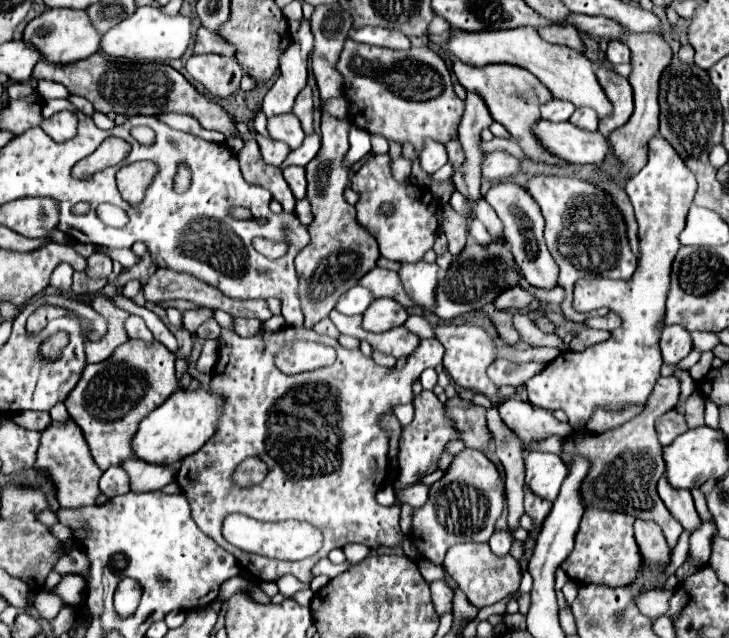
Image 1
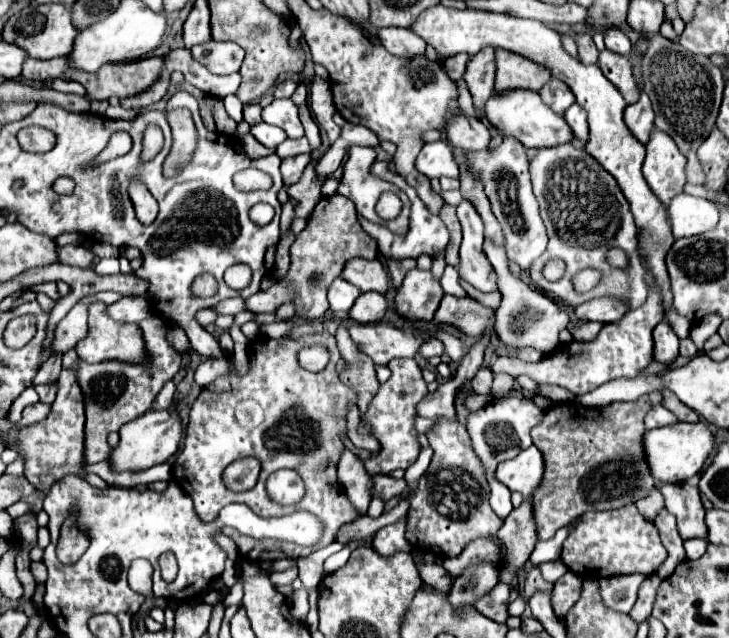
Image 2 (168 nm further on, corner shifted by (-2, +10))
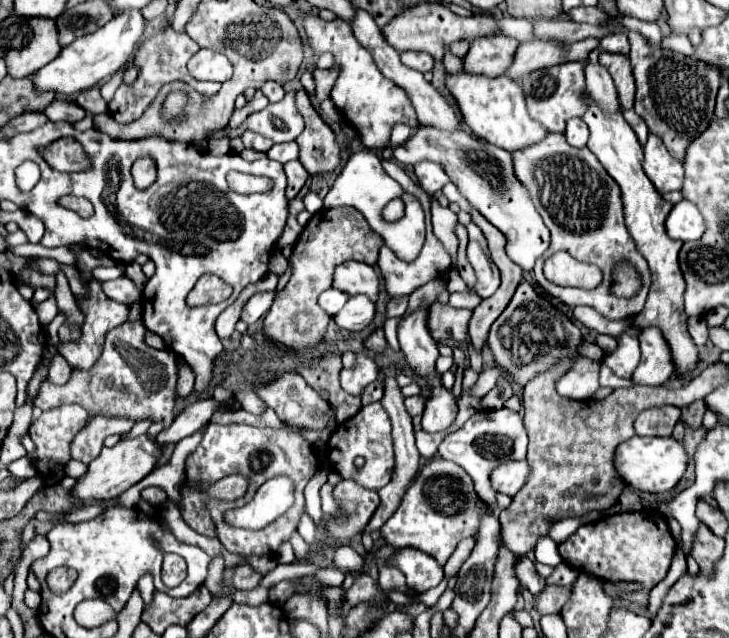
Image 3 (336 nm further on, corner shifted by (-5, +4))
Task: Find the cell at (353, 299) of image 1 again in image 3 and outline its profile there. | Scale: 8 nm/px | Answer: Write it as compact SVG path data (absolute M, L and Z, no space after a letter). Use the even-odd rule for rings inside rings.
M328 288L326 292L322 292L320 294L320 298L318 298L318 304L330 314L330 316L336 316L342 308L344 308L344 304L348 302L348 294L346 292L340 292L340 290L336 290L336 288Z

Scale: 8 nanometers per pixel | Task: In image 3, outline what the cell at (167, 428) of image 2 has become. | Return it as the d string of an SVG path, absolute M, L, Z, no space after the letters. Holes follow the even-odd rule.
M142 434L138 438L124 438L114 448L104 448L96 460L88 466L88 472L78 480L74 486L74 496L80 500L114 500L122 492L126 492L130 486L146 478L158 464L162 454L152 454L152 448L156 446L156 438Z

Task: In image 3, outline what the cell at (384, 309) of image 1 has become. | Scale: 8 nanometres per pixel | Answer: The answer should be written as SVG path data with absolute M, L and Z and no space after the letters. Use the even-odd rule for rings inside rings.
M352 296L348 304L334 316L334 322L350 332L360 332L364 330L376 314L376 306L368 296Z

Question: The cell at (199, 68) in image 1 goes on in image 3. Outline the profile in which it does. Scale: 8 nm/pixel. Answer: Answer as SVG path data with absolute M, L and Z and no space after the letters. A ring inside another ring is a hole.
M198 50L190 62L188 70L196 80L212 80L212 82L226 82L234 74L232 62L214 50Z

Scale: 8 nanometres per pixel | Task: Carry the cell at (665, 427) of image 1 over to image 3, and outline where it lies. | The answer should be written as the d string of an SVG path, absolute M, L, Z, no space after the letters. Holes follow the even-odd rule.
M674 406L648 408L636 418L636 434L640 436L670 436L682 410Z

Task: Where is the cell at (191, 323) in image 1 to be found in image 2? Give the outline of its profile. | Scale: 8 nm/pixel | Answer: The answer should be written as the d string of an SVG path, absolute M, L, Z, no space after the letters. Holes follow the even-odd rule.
M229 298L229 300L223 300L223 302L219 302L217 308L215 308L217 314L237 314L237 312L241 312L241 310L247 310L243 298Z

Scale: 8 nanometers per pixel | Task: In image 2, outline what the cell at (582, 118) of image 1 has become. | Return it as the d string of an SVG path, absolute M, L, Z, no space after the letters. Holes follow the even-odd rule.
M573 104L571 108L567 108L567 112L563 114L565 122L569 124L569 128L573 130L573 136L579 142L587 142L589 136L589 126L587 126L587 114L579 104Z

